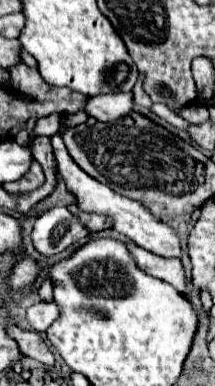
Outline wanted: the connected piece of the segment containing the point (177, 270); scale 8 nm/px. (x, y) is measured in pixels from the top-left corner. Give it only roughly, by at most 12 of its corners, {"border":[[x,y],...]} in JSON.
{"border":[[135,243],[127,249],[135,263],[151,277],[185,291],[179,259],[155,257]]}

